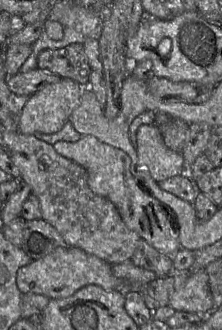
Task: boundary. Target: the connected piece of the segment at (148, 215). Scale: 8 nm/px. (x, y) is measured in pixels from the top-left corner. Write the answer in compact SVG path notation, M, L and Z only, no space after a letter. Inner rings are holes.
M89 135L82 136L77 142L57 142L53 148L57 154L86 170L90 190L108 199L116 207L124 224L141 239L166 256L172 257L179 251L178 225L176 229L172 226L170 211L136 181L130 170L131 160L125 152Z

